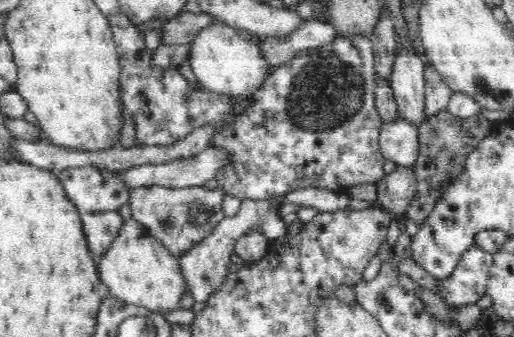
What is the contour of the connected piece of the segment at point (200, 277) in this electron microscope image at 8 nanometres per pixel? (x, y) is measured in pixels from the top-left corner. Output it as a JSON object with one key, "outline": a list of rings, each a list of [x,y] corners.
{"outline":[[[283,194],[257,199],[242,199],[241,208],[235,216],[224,217],[210,236],[202,240],[198,246],[194,246],[184,258],[178,258],[186,289],[190,290],[195,302],[205,302],[214,289],[223,283],[224,276],[228,273],[228,266],[231,264],[231,254],[235,252],[235,244],[238,243],[238,240],[258,235],[270,246],[293,232],[282,221],[284,204],[286,204],[286,199]]]}

